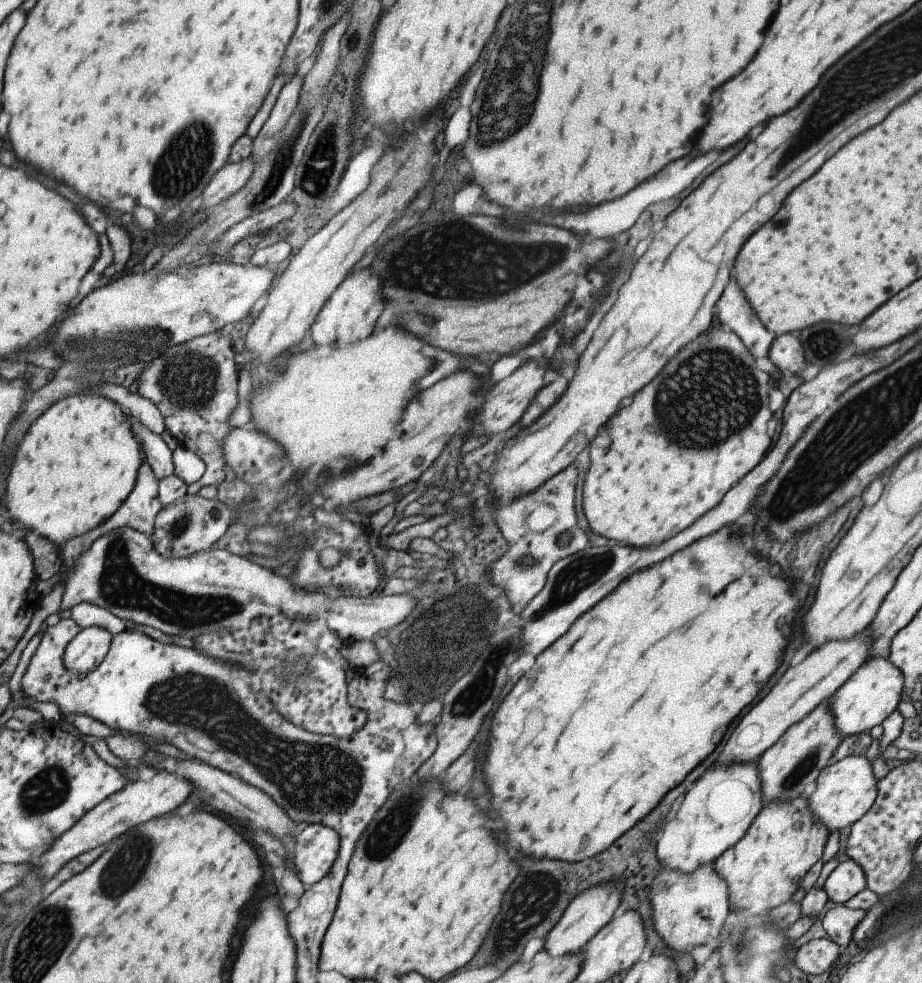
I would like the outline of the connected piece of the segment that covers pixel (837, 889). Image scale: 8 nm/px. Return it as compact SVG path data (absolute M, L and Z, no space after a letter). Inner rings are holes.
M843 860L830 872L822 885L829 900L843 905L854 894L866 888L861 867L851 860Z

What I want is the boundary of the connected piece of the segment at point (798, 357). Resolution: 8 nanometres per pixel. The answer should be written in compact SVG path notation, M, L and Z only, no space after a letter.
M791 333L776 336L767 357L782 373L789 375L799 376L799 370L807 365L800 340Z

